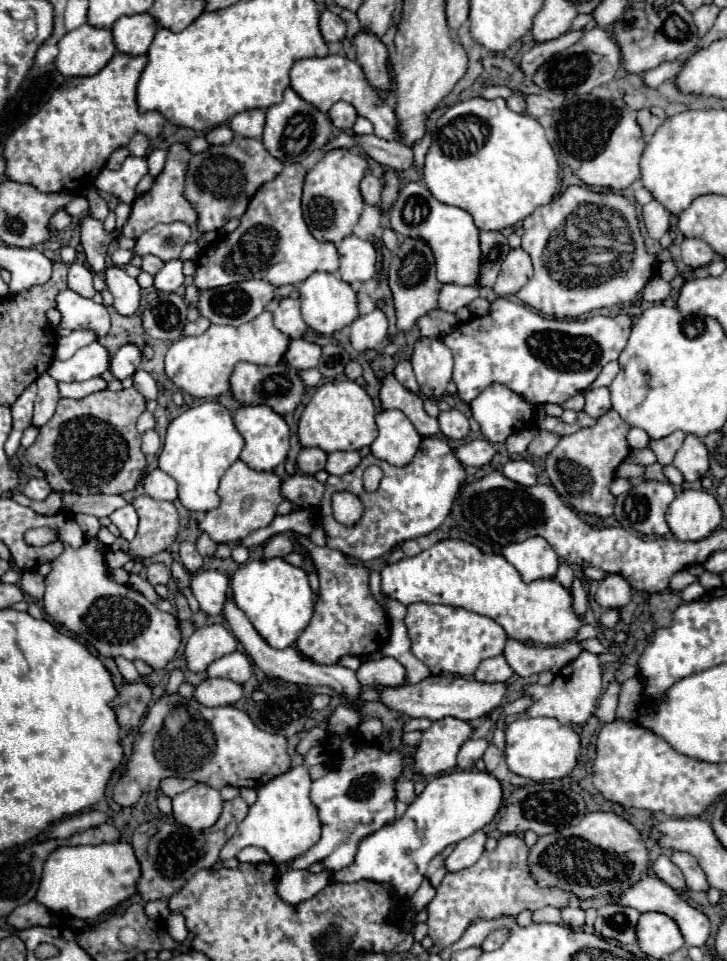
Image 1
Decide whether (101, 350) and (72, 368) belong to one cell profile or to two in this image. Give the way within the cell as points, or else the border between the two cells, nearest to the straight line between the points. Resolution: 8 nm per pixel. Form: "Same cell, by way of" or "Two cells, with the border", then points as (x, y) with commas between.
Same cell, by way of (85, 355)

